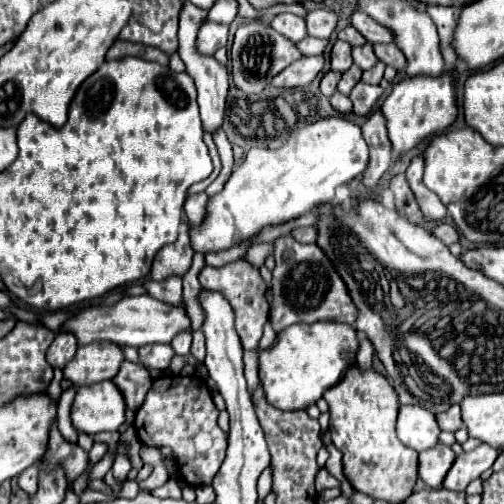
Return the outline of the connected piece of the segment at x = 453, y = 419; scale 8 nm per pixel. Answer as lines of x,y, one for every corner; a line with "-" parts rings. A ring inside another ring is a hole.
450,406
446,412
436,414
438,426
444,432
456,432
462,426
462,414
460,414
460,406

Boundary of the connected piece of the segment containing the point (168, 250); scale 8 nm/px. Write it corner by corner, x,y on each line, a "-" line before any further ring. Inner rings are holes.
182,218
182,228
180,228
180,236
174,244
162,248
158,252
158,256
154,258
152,264
152,280
162,282
170,276
184,276
192,264
192,256
194,250
190,246
190,224
188,218

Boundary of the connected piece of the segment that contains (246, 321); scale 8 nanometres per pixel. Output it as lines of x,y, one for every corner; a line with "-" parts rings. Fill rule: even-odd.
236,260
224,266
206,266
200,276
198,276
200,284
204,290
218,290
222,292
222,296
226,296
226,300
230,302
230,306
234,308
234,326
236,332
240,336
242,348
244,350
258,350
258,342
262,338
262,328
268,322
268,302
266,302
266,282
262,280
260,272
256,266
252,266
246,260

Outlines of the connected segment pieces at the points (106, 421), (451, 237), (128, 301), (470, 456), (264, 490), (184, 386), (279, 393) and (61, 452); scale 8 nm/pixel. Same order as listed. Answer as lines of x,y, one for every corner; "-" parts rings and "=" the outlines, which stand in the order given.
112,380
78,386
72,404
72,426
84,434
98,434
104,430
118,430
124,424
126,404
122,392
=
438,224
438,226
434,228
434,234
436,234
442,242
446,242
448,246
454,244
454,242
458,242
458,230
456,230
452,224
=
128,296
114,306
88,306
80,308
74,316
70,316
58,332
70,332
76,336
78,346
108,340
118,346
132,346
142,348
146,344
168,344
172,338
182,332
190,330
190,318
186,316
184,308
164,304
152,296
=
480,444
472,452
458,454
450,472
446,474
444,488
464,492
472,480
480,478
488,468
492,468
496,458
498,458
498,452
494,448
488,448
486,444
=
271,465
268,466
262,472
262,474
258,478
257,482
257,492
258,492
258,498
260,500
264,500
266,496
268,496
268,492
270,492
272,489
272,467
=
164,374
156,378
144,404
136,412
134,428
144,444
172,448
178,473
192,486
210,486
226,456
226,438
218,426
218,408
212,402
206,382
196,376
=
316,322
312,326
296,324
282,330
276,342
260,352
260,382
264,384
266,400
280,410
304,410
316,404
356,364
356,352
358,332
350,324
=
58,426
50,428
48,436
48,452
46,464
52,468
60,464
66,470
68,482
74,482
88,468
88,452
84,452
78,444
70,444
62,438

